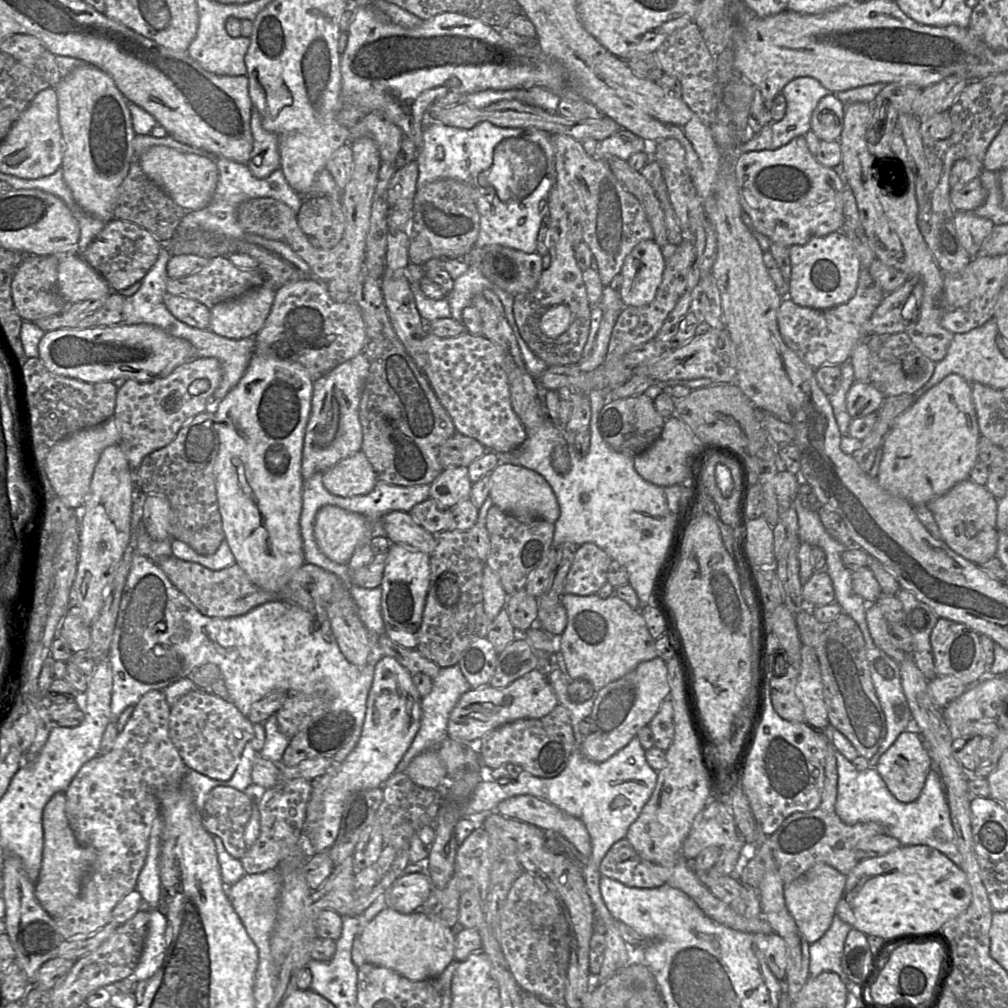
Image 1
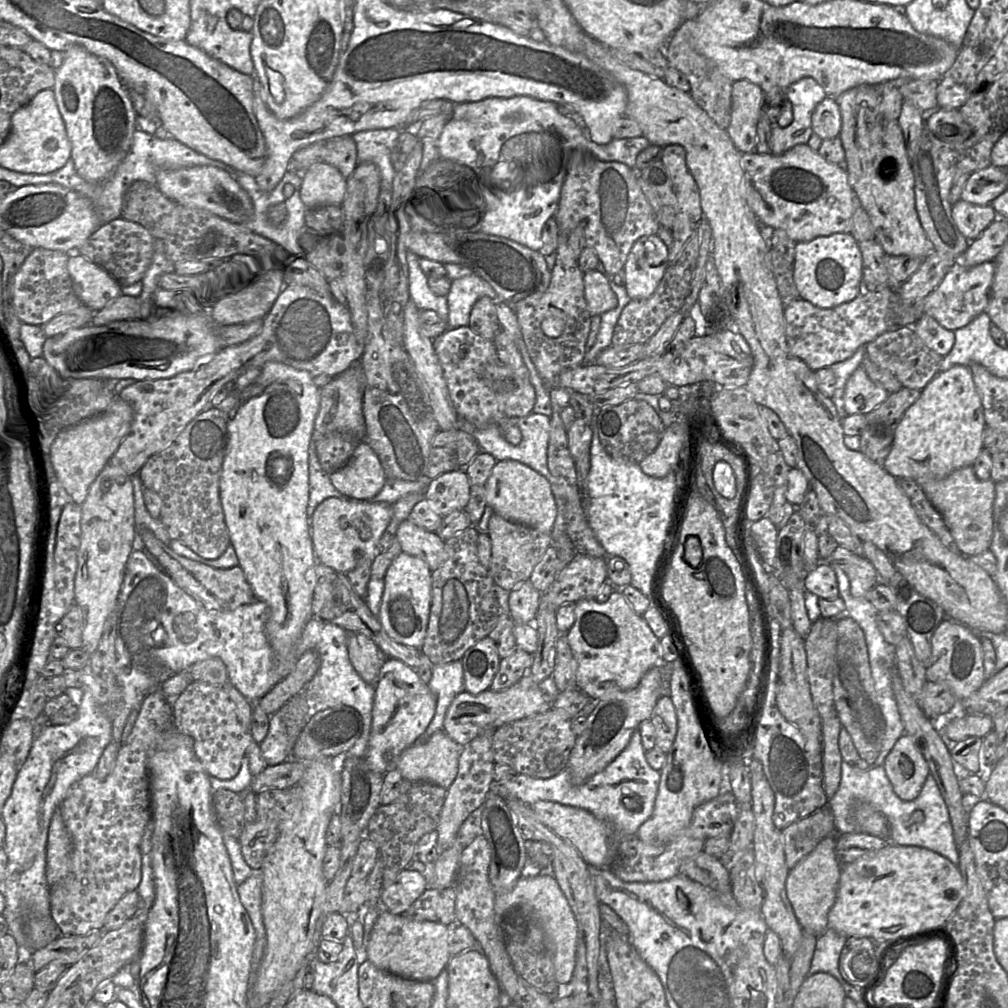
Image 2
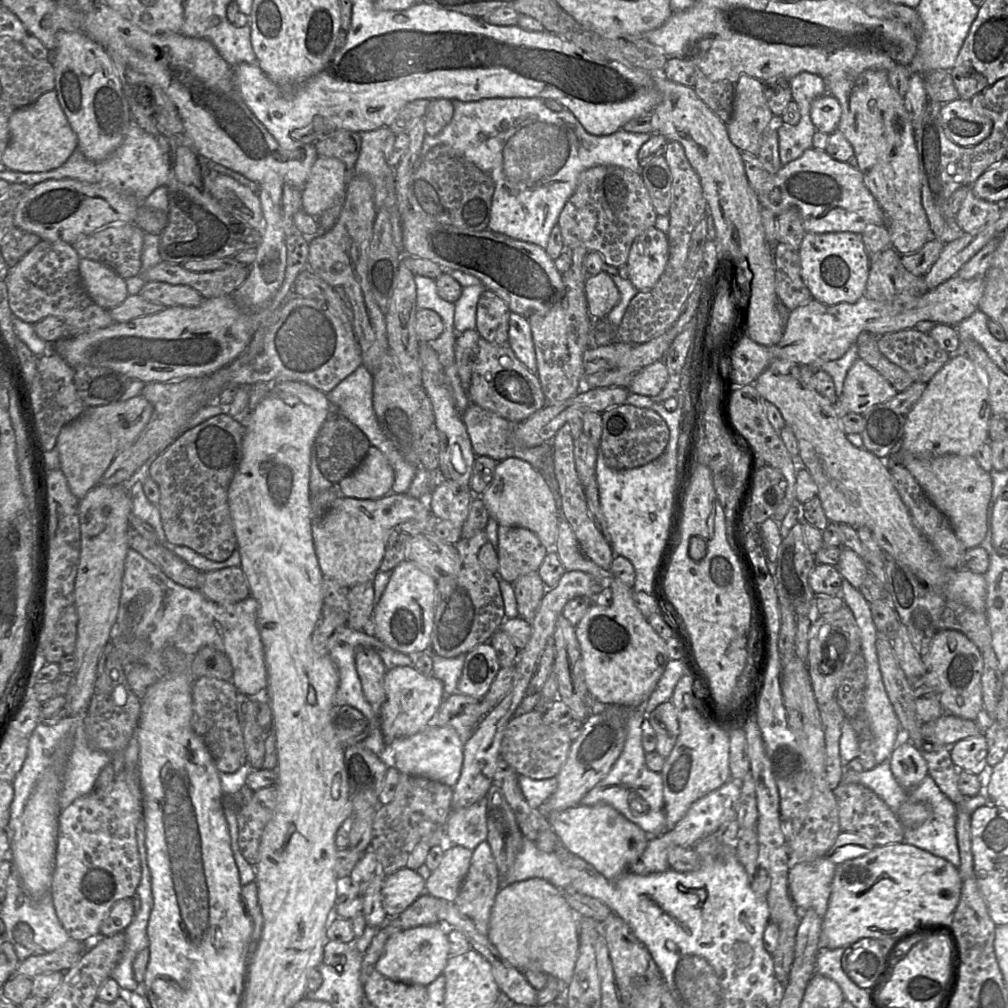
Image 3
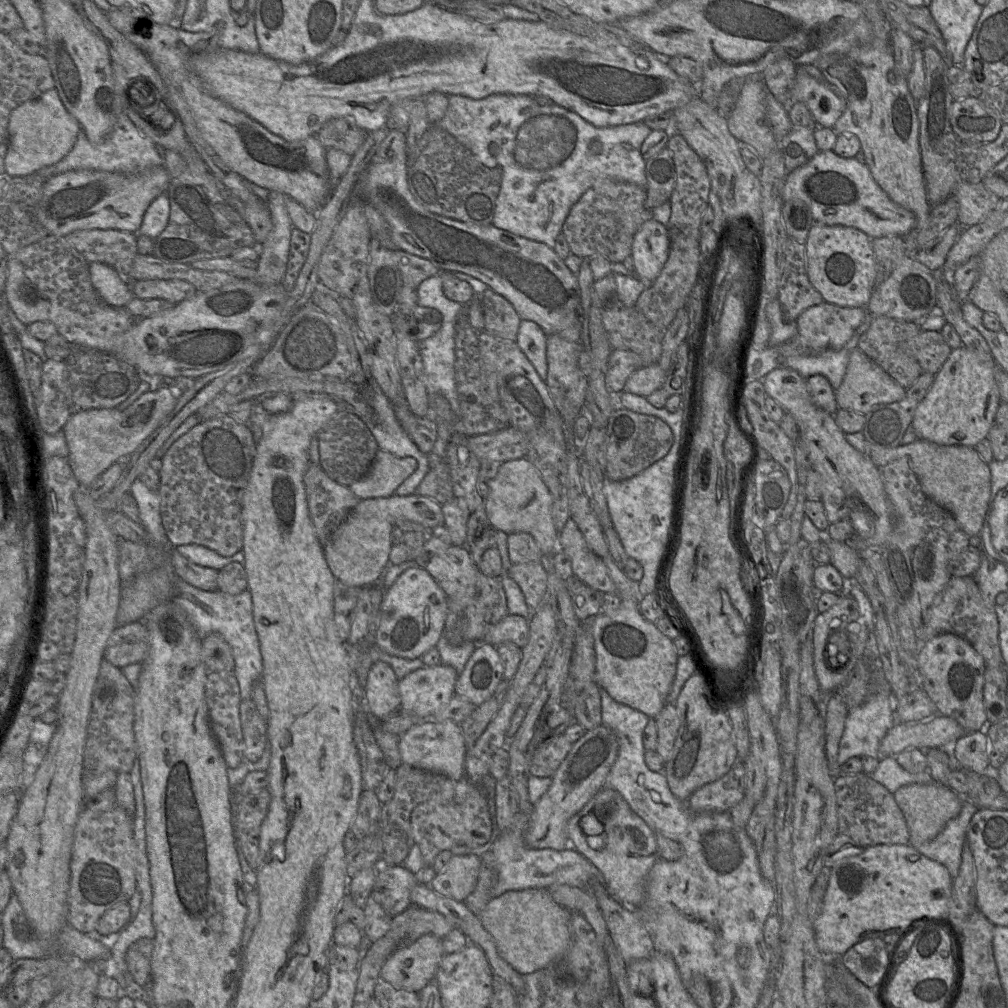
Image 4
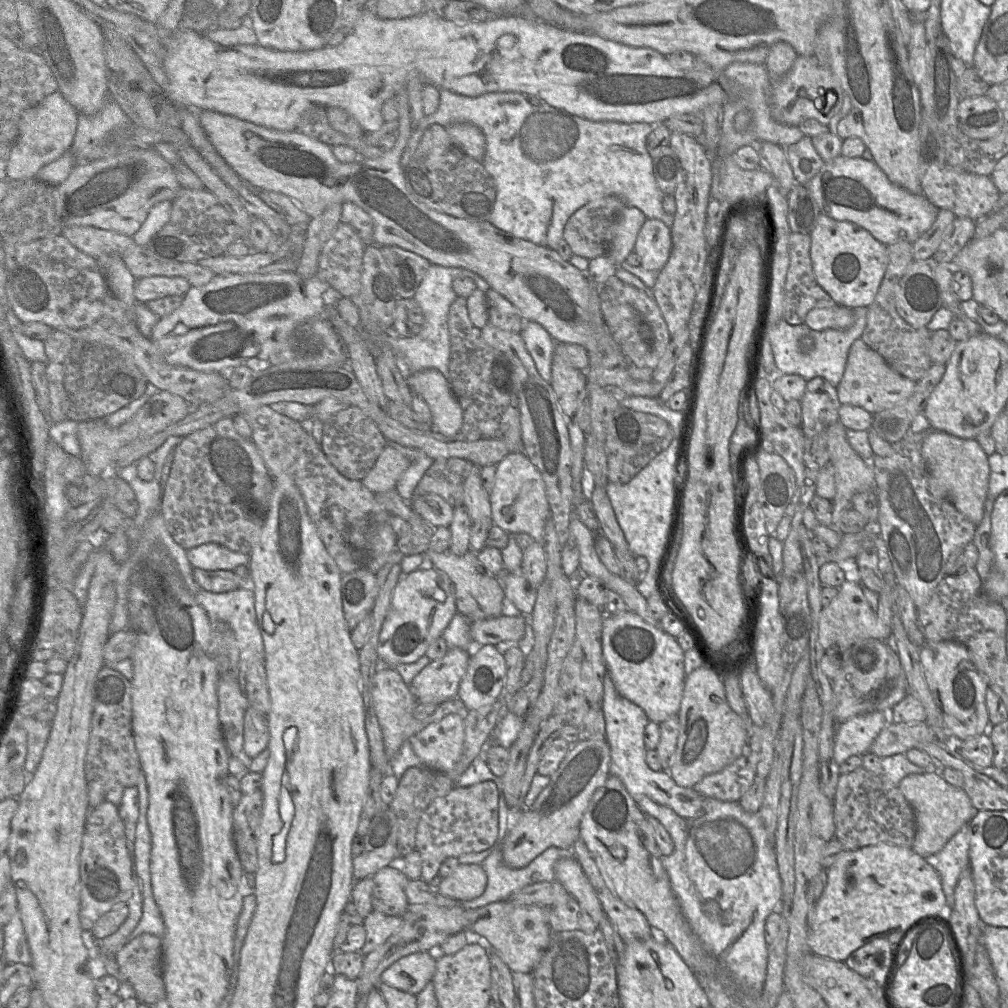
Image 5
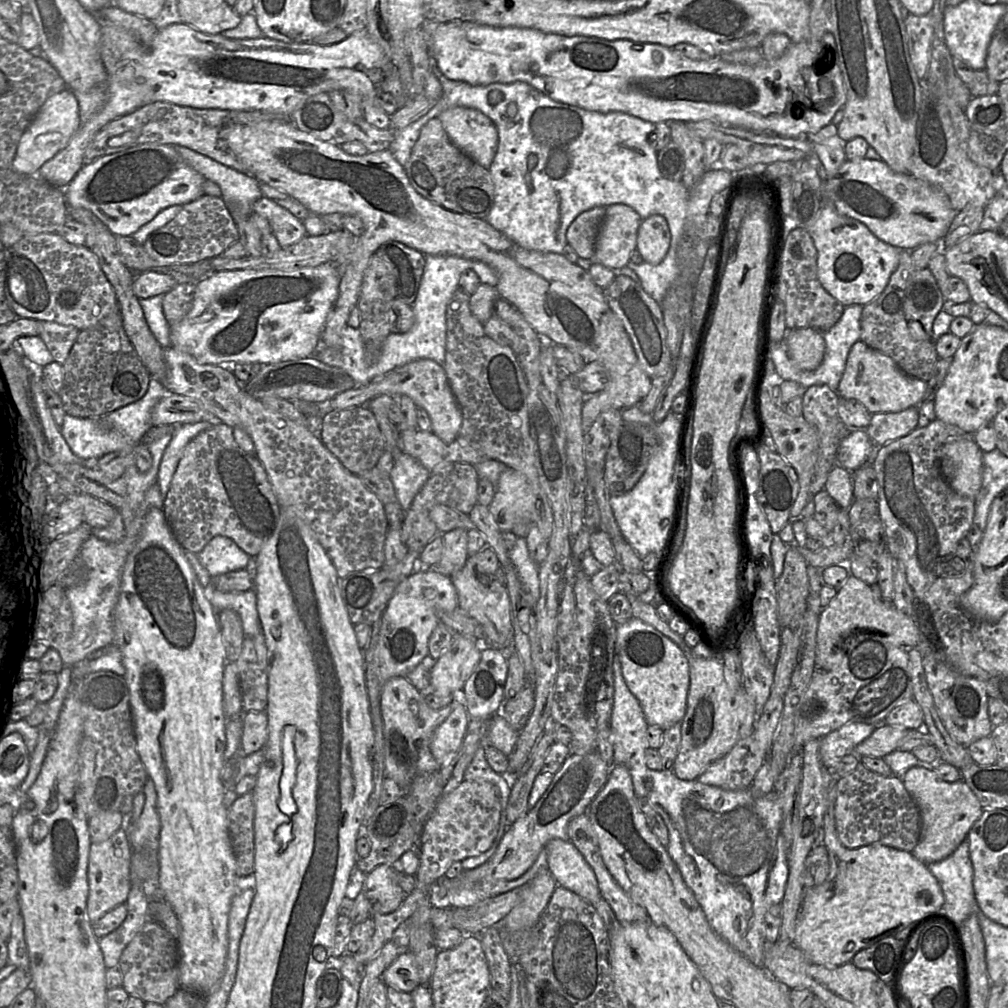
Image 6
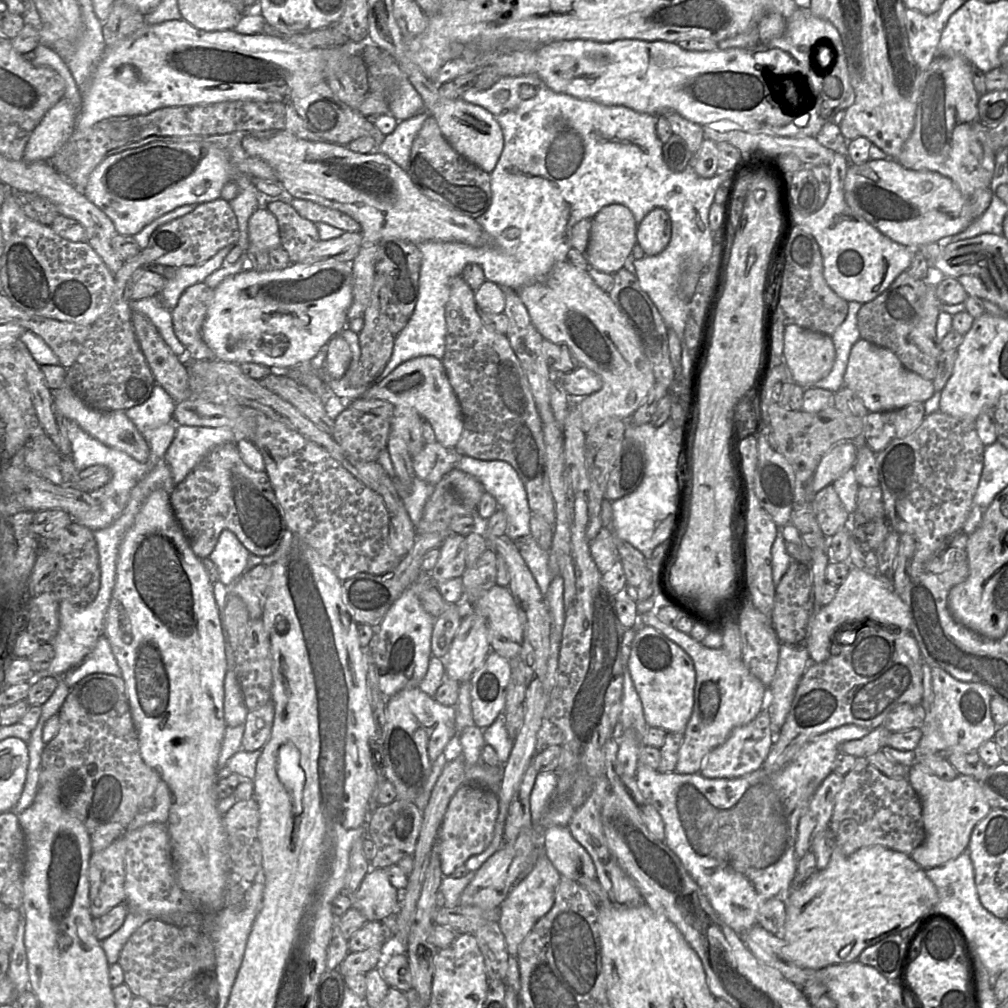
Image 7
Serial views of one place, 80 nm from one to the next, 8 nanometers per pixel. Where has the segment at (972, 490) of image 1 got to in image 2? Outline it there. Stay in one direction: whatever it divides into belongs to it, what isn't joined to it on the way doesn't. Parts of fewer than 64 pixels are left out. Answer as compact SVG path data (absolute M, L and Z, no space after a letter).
M972 466L959 468L942 479L918 483L930 503L939 511L958 551L967 557L989 550L993 536L993 502L995 483L989 478L980 480Z

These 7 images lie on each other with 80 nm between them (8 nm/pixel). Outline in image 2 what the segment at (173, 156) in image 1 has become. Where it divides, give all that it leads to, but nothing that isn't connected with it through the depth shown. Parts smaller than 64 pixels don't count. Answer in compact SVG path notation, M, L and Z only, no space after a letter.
M214 166L159 170L156 174L156 185L166 197L177 204L204 209L234 223L245 223L254 212L251 198L235 178Z

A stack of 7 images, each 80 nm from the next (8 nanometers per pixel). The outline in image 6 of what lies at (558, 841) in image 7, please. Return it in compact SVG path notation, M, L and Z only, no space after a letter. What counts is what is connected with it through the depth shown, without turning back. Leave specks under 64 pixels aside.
M551 839L546 844L548 869L556 882L591 904L601 896L596 875L570 840Z

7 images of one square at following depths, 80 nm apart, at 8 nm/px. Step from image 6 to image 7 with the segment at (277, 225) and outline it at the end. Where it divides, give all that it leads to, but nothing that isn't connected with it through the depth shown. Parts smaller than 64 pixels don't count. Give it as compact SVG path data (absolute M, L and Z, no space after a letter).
M272 201L266 208L277 219L281 246L291 263L297 263L298 255L310 251L320 240L316 223L303 218L284 201Z

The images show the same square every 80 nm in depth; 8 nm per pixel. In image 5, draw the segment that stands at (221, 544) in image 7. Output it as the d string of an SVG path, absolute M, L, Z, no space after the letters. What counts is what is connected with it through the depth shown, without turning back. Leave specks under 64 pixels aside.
M217 543L201 544L186 551L191 565L204 570L234 570L249 562L249 554L231 551Z

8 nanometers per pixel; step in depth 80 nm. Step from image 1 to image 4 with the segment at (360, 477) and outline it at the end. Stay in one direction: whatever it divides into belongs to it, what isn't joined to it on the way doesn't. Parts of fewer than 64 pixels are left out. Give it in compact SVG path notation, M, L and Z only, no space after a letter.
M378 449L368 473L351 484L349 489L360 500L393 495L398 486L413 473L416 465L414 458L401 458Z

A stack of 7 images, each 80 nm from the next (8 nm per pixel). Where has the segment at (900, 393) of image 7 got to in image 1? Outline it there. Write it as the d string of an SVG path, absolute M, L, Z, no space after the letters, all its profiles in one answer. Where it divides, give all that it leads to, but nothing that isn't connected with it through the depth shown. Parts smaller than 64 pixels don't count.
M854 381L847 392L846 409L852 419L858 418L877 412L884 400L884 395L869 381Z

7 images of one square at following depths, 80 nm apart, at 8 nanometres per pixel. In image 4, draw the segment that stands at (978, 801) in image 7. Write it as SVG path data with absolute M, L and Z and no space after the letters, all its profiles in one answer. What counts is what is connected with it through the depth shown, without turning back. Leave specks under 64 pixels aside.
M936 781L904 785L894 792L894 798L905 817L910 833L909 844L913 847L933 840L946 823L960 813L963 801L963 797L948 785Z

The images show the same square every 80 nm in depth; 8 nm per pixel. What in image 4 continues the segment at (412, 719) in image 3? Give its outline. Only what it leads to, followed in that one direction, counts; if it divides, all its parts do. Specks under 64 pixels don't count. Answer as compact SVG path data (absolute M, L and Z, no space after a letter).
M443 663L414 670L399 680L400 710L414 714L422 721L432 719L432 716L443 709L455 695L458 676L459 674L453 667Z

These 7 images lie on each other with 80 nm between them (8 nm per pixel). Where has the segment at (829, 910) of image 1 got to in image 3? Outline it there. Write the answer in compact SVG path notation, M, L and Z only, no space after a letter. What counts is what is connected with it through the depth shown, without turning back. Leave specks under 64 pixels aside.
M824 856L790 868L788 888L797 910L802 913L812 909L819 917L824 917L836 866Z

